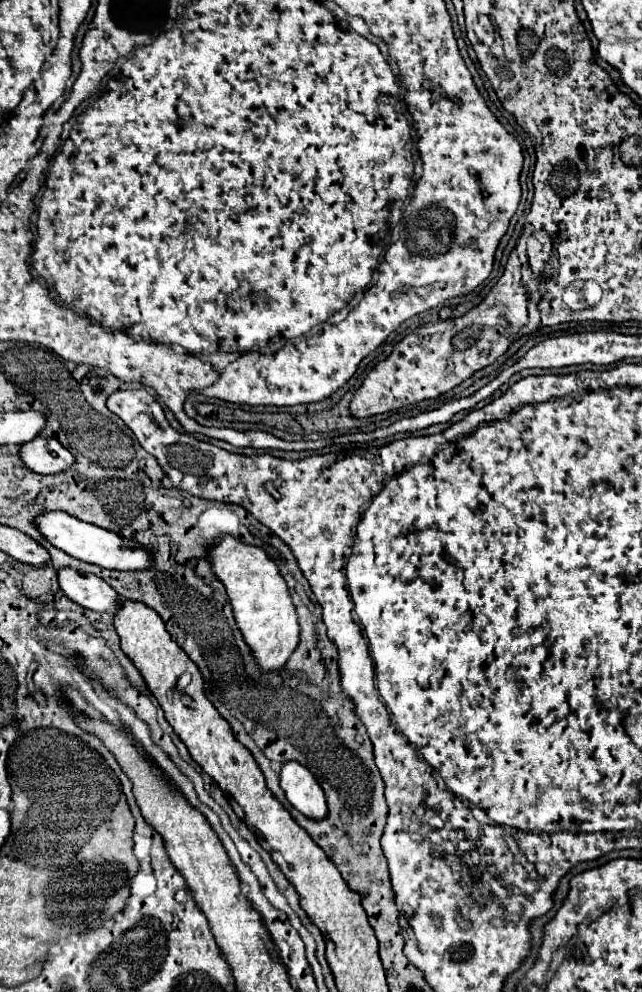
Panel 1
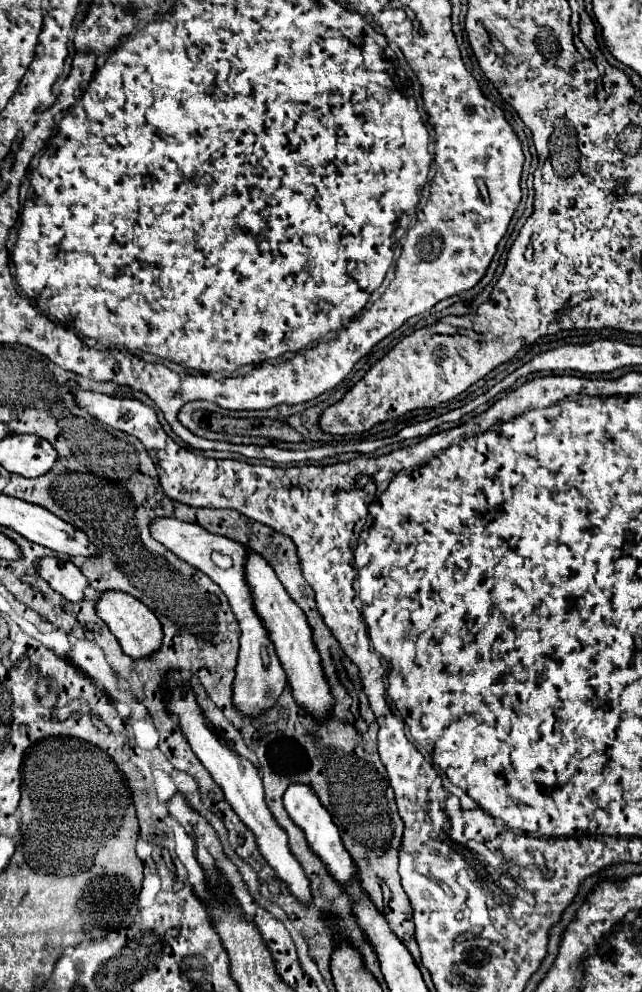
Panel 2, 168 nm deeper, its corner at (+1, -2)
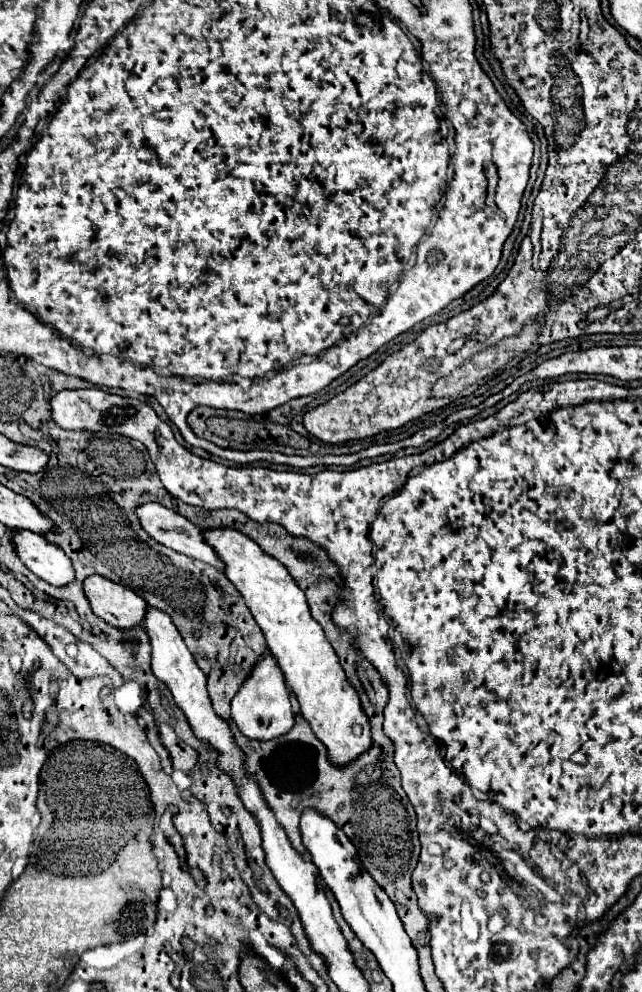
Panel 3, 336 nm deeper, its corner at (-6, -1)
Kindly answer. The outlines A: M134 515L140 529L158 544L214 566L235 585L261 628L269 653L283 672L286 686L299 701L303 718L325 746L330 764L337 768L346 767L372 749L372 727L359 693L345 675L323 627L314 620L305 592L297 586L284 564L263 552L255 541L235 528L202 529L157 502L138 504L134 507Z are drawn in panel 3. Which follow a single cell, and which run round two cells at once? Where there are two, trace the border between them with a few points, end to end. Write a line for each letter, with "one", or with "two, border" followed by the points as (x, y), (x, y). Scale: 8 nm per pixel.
A: two, border (202, 529), (200, 532), (202, 538), (212, 547), (212, 550), (224, 566), (223, 571)

